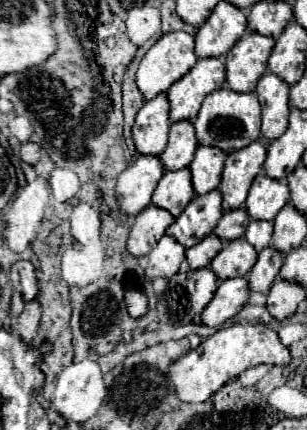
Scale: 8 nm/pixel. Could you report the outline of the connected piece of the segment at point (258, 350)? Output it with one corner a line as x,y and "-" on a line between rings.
235,323
231,327
219,329
211,337
207,337
197,349
191,349
183,357
179,357
169,367
169,379
175,385
177,397
187,403
207,401
217,389
221,389
229,379
239,377
249,367
269,363
269,365
287,365
291,361
289,349
281,343
277,331
267,325
251,325
251,323

